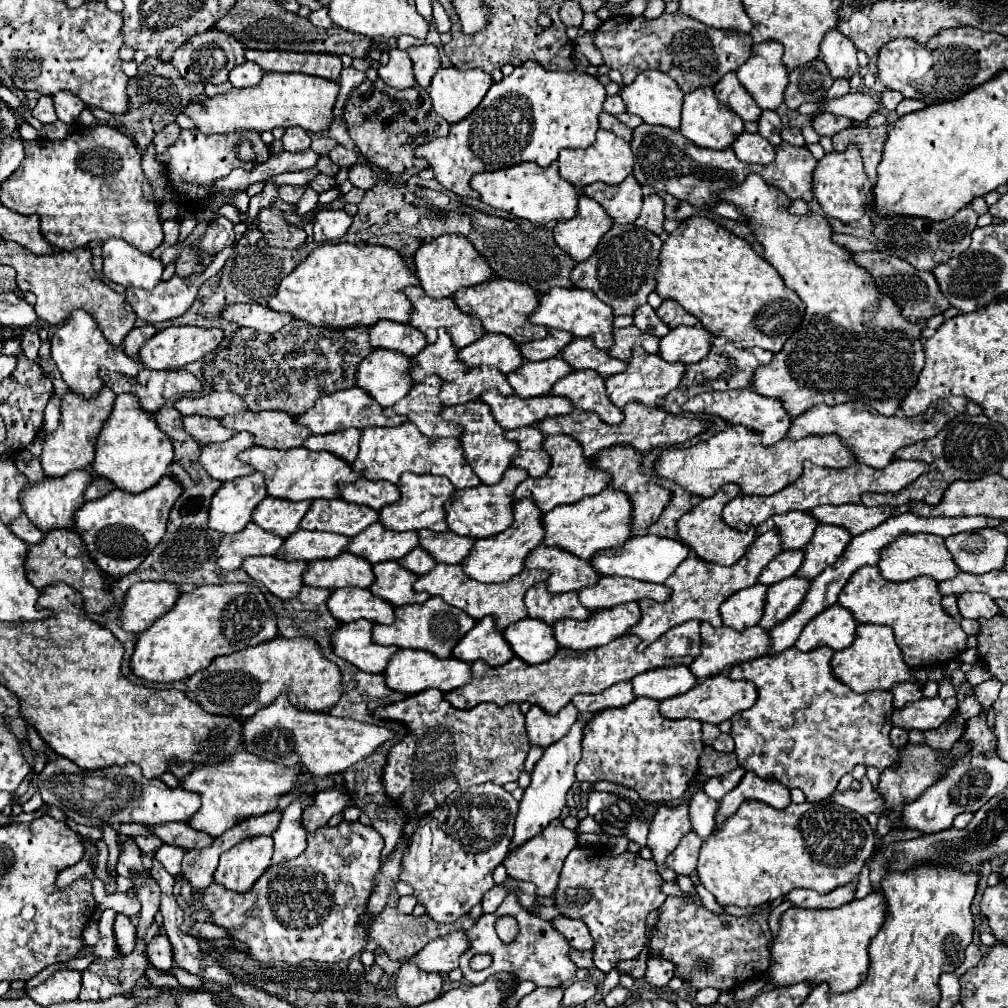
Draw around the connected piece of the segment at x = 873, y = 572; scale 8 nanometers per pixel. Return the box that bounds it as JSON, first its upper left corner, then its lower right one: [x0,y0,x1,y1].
[838,566,968,668]

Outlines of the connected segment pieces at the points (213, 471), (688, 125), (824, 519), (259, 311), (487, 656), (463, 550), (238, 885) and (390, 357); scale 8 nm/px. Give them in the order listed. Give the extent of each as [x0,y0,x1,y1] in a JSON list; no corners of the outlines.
[[200,432,256,482],[680,88,744,150],[812,504,892,536],[222,302,294,332],[452,616,514,666],[418,530,476,564],[214,836,270,892],[356,350,414,406]]

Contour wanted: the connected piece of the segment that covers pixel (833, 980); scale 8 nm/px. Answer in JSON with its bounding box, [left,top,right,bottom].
[770,892,886,994]

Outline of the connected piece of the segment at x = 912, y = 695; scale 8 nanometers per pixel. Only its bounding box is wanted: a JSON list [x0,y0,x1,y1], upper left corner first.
[892,682,922,708]

